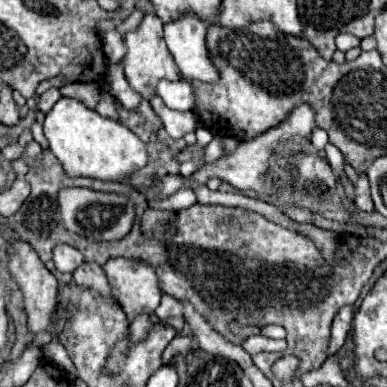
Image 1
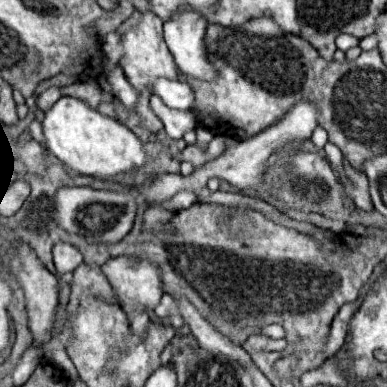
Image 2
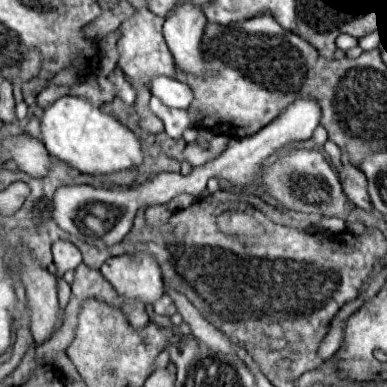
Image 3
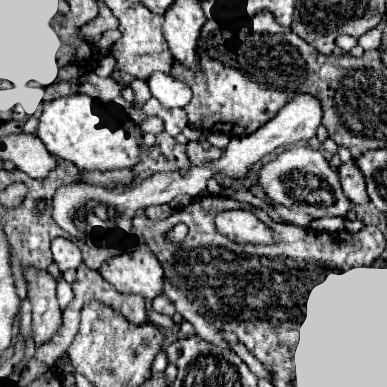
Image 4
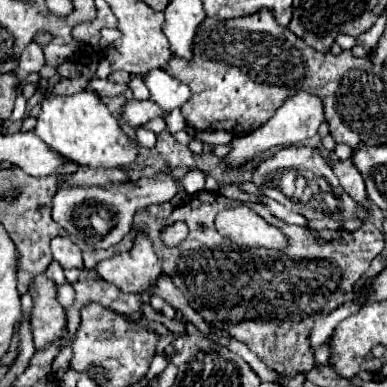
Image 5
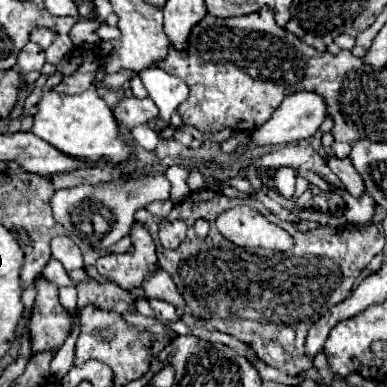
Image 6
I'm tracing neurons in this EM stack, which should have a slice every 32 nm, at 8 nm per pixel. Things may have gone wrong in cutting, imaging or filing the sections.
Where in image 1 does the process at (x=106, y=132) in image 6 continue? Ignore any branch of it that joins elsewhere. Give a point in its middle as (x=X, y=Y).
(x=89, y=146)

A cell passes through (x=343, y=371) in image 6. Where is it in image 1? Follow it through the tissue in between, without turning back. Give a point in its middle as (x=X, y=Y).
(x=386, y=307)

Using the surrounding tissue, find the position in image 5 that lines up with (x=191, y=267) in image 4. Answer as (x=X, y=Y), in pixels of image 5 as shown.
(x=191, y=267)

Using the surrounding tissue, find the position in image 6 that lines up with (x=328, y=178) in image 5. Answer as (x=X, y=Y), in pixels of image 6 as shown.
(x=328, y=178)

